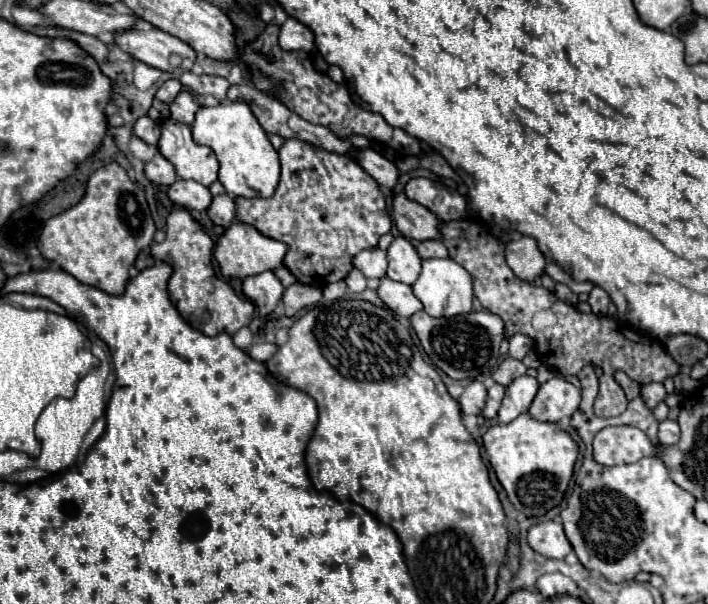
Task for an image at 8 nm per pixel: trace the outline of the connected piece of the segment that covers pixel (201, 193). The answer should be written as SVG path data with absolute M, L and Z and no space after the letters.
M177 179L171 187L169 187L169 199L185 209L191 211L207 211L213 195L209 191L209 187L197 183L197 181L185 181L185 179Z

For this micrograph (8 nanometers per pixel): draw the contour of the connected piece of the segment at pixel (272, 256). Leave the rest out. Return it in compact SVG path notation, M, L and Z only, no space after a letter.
M233 221L233 225L225 231L225 235L219 239L217 247L215 247L215 259L221 267L221 273L225 277L251 277L251 275L259 275L263 271L273 271L283 267L283 259L287 253L287 245L275 239L269 239L265 235L261 235L255 227L243 223L243 221Z

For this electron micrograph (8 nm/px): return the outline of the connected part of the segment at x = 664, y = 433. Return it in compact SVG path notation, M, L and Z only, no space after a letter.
M665 419L663 423L659 423L659 441L661 445L675 445L679 441L679 425L677 421L669 421Z

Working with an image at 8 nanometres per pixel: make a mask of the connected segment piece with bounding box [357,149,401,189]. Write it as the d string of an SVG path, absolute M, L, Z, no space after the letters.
M363 149L357 151L357 155L361 157L359 163L365 167L365 171L385 189L393 189L401 177L401 171L397 169L397 165L393 161L389 161L387 157L383 157L381 153L373 151L373 149Z

